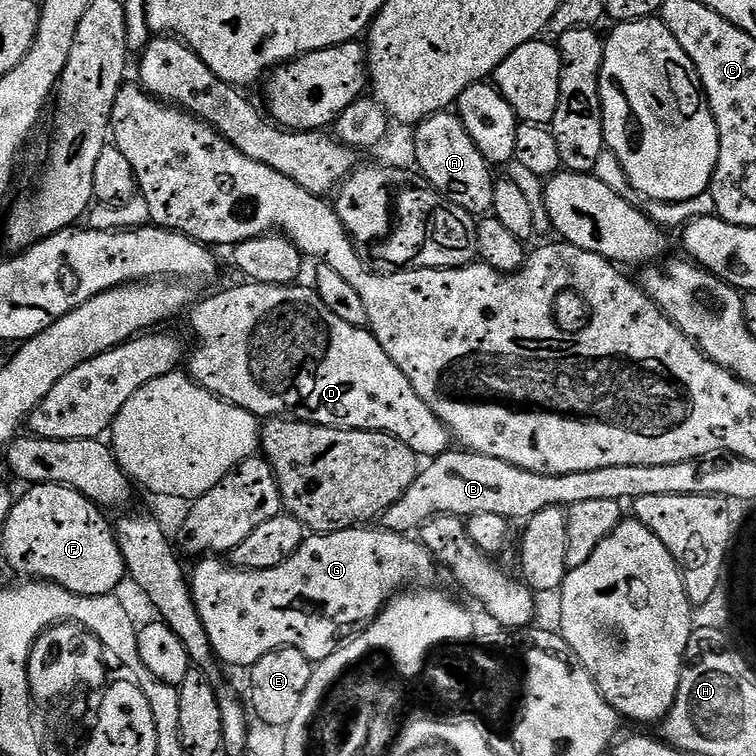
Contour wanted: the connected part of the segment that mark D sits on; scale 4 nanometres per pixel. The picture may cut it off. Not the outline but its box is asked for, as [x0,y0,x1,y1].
[186,282,449,458]

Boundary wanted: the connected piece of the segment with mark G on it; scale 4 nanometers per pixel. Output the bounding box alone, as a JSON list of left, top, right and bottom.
[190,526,434,669]

